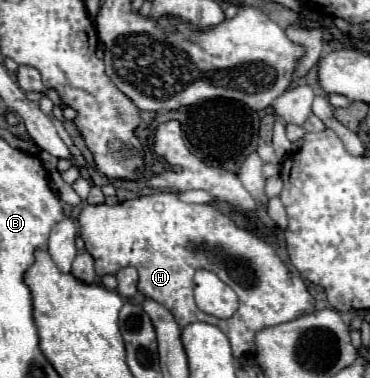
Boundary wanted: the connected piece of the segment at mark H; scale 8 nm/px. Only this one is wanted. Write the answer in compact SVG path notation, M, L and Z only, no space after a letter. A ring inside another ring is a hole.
M152 193L138 199L130 199L118 205L84 205L84 209L78 215L80 223L80 235L86 243L88 253L94 257L96 273L102 277L106 273L116 275L124 267L136 267L140 281L138 291L142 291L148 299L158 301L164 305L176 319L180 327L186 327L194 321L206 321L216 327L220 327L226 337L230 339L234 357L250 355L254 353L254 335L272 325L280 325L286 321L292 321L304 313L310 313L314 309L314 299L308 293L304 281L296 275L292 275L286 265L280 261L280 257L274 253L274 249L250 233L248 229L240 229L234 225L234 221L220 211L216 211L210 205L194 205L184 203L178 199L176 193ZM196 269L212 269L224 283L228 283L240 297L240 307L236 315L232 315L226 321L220 321L208 313L202 313L192 295L192 277Z

